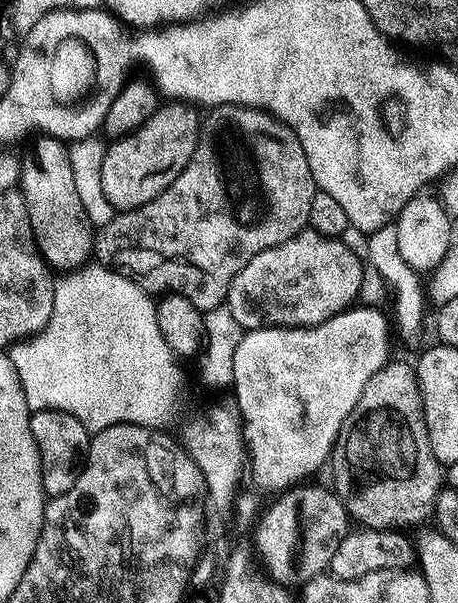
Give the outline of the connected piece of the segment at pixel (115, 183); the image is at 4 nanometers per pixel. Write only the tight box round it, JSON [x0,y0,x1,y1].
[100,99,203,210]

